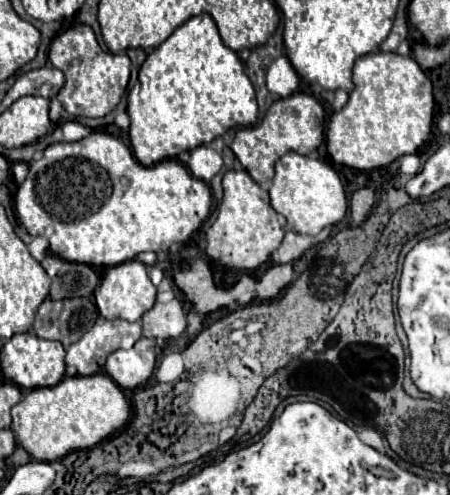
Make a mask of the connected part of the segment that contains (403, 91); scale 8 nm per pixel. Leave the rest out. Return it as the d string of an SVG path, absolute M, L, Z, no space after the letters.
M375 51L355 61L353 83L355 89L349 93L347 105L329 117L327 151L333 163L347 165L359 171L371 171L387 167L401 155L415 153L421 147L421 143L429 137L433 121L433 85L429 77L421 71L421 67L411 57L403 57L399 53Z

